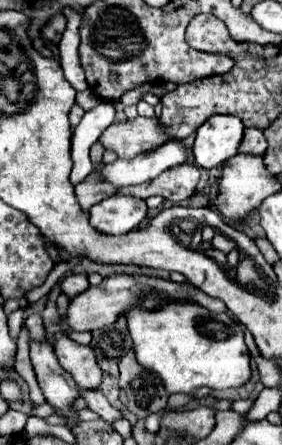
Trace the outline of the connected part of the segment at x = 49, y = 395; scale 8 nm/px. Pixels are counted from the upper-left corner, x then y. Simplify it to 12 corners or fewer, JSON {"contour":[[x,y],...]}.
{"contour":[[30,339],[30,361],[46,401],[74,419],[80,395],[48,341]]}

